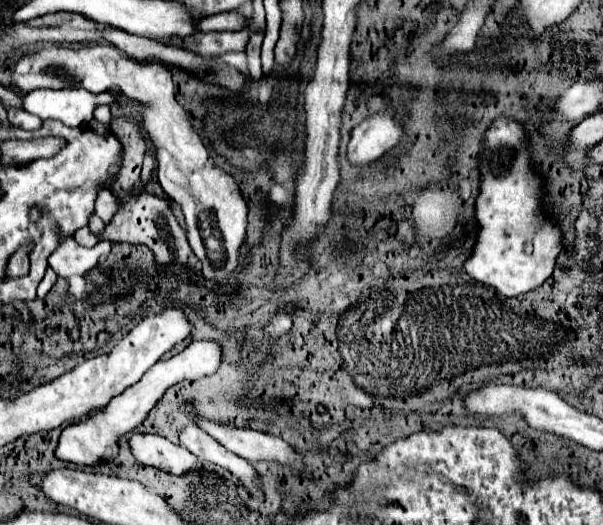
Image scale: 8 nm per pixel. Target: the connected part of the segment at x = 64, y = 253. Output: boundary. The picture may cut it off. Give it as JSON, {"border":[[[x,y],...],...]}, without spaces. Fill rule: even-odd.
{"border":[[[63,239],[59,251],[49,257],[49,267],[63,279],[69,279],[73,275],[85,275],[89,269],[97,265],[99,257],[109,251],[111,241],[103,241],[93,249],[85,249],[77,245],[73,239]]]}

